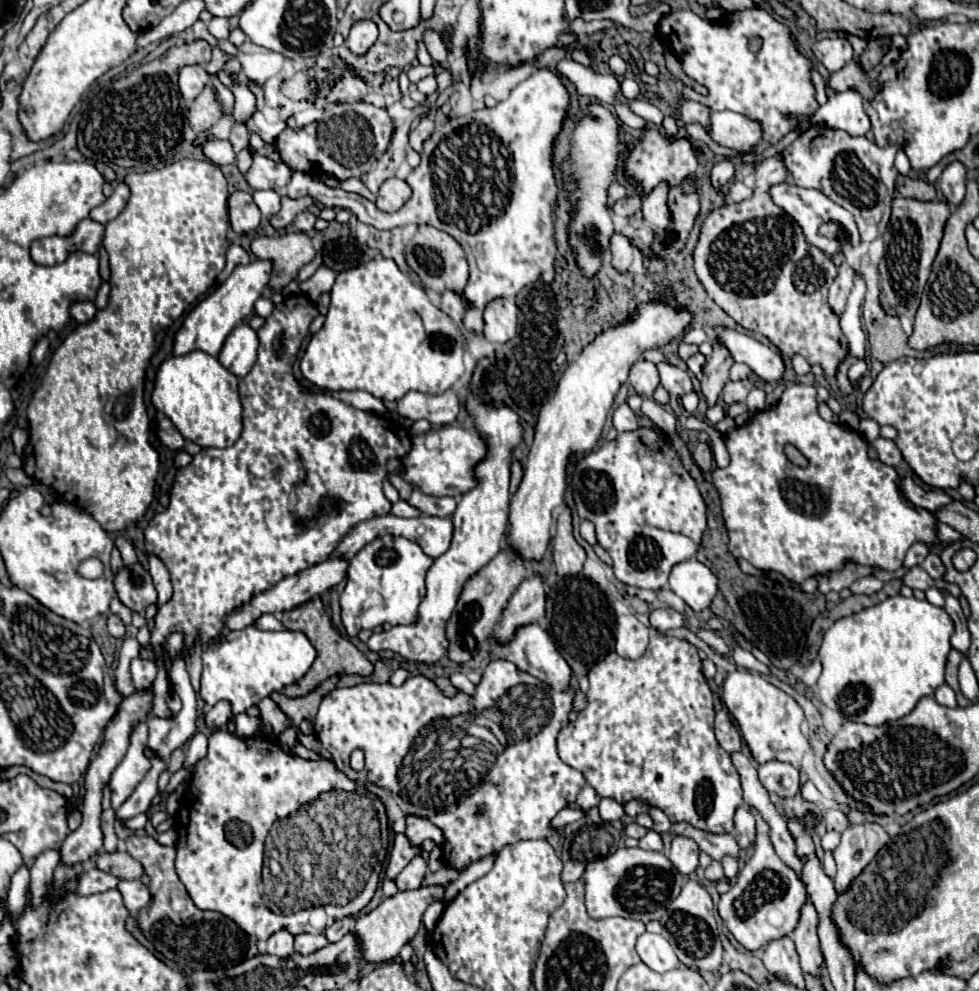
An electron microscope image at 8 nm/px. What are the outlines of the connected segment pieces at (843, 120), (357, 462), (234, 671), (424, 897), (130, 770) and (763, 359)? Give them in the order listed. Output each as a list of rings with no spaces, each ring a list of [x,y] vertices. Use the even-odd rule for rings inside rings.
[[[842,91],[828,97],[828,101],[810,119],[814,125],[842,129],[854,137],[866,135],[870,119],[864,111],[864,99],[858,91]]]
[[[292,295],[274,307],[272,315],[256,331],[260,339],[258,361],[238,383],[244,409],[240,439],[232,449],[202,449],[186,467],[178,469],[170,505],[166,511],[154,515],[144,529],[146,551],[164,561],[176,595],[158,607],[150,633],[150,647],[142,647],[140,657],[154,661],[152,645],[160,645],[166,671],[170,671],[170,657],[166,653],[166,637],[170,633],[178,631],[184,635],[182,655],[186,655],[194,643],[204,645],[212,641],[220,629],[226,627],[224,617],[228,613],[248,603],[254,595],[272,589],[280,579],[328,559],[358,523],[390,513],[390,501],[382,491],[382,483],[388,475],[388,461],[406,457],[410,441],[406,435],[398,437],[398,427],[374,413],[354,409],[332,395],[304,395],[300,391],[292,375],[292,363],[316,315],[318,309],[306,295]],[[274,341],[282,345],[280,355],[274,351]],[[302,483],[308,485],[308,489],[296,489]],[[292,495],[296,495],[292,505],[296,507],[294,511],[288,509]]]
[[[252,625],[240,631],[226,631],[224,639],[212,641],[202,655],[204,669],[200,697],[208,705],[226,699],[232,703],[234,715],[244,713],[250,705],[256,705],[270,693],[282,691],[282,687],[302,679],[314,657],[312,643],[302,631],[260,631]]]
[[[428,885],[428,887],[418,887],[414,891],[398,891],[394,897],[386,897],[374,911],[366,913],[364,917],[358,917],[354,931],[358,933],[364,949],[364,959],[382,963],[382,961],[392,961],[404,943],[408,943],[420,929],[422,923],[422,913],[426,907],[434,901],[444,903],[444,885]]]
[[[144,727],[134,729],[134,741],[128,747],[128,753],[122,757],[118,767],[112,771],[110,789],[112,789],[112,807],[118,809],[134,791],[134,787],[150,771],[150,759],[144,755],[148,733]],[[140,729],[140,731],[136,731]]]
[[[722,327],[714,331],[712,339],[722,339],[722,343],[726,343],[728,351],[734,355],[734,361],[746,363],[766,383],[782,379],[784,375],[782,357],[770,347],[762,345],[760,341],[732,329],[722,329]]]

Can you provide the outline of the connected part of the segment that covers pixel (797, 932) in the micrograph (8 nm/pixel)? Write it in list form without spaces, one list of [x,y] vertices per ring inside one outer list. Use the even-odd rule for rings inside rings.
[[[808,895],[806,903],[800,909],[798,925],[790,933],[790,939],[796,943],[796,951],[800,955],[802,971],[812,973],[812,975],[820,973],[820,965],[824,961],[822,953],[820,953],[816,925],[818,925],[818,913],[810,901],[810,895]]]

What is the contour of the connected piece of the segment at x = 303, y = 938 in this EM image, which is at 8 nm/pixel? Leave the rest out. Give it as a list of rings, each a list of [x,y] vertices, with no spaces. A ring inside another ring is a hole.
[[[302,933],[296,937],[296,951],[302,955],[310,955],[310,953],[314,953],[326,945],[328,945],[328,939],[324,933],[314,933],[314,935]]]

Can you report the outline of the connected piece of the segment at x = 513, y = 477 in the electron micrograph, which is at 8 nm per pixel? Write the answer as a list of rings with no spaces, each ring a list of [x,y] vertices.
[[[512,461],[512,467],[510,467],[510,491],[514,493],[518,489],[518,483],[523,476],[523,467],[520,465],[520,461]]]

